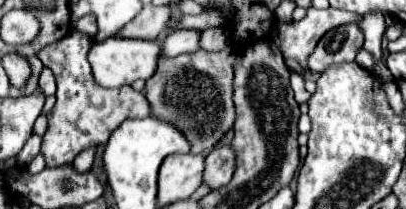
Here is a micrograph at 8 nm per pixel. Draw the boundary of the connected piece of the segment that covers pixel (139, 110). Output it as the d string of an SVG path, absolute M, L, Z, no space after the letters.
M80 31L68 33L62 41L56 41L38 51L38 59L48 67L56 77L56 105L48 113L48 131L42 137L42 149L46 167L60 167L74 161L74 157L88 149L100 147L108 141L110 133L126 119L144 119L150 115L150 105L144 93L134 91L132 87L120 89L100 89L92 81L90 63L86 59L92 47L92 39Z

